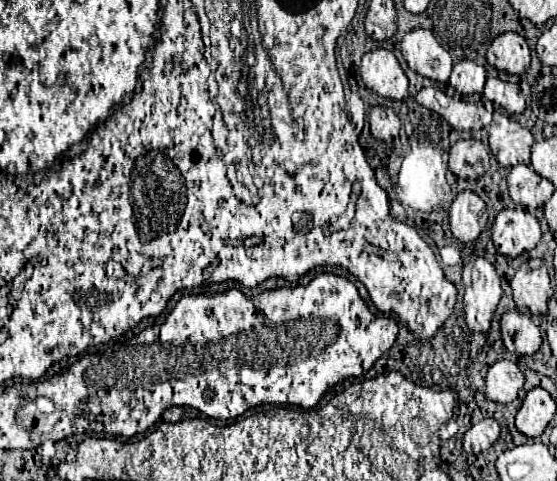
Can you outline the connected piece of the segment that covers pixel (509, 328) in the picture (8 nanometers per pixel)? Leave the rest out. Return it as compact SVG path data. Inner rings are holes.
M509 310L501 316L501 336L505 346L513 348L515 354L535 354L541 346L539 326L517 310Z

